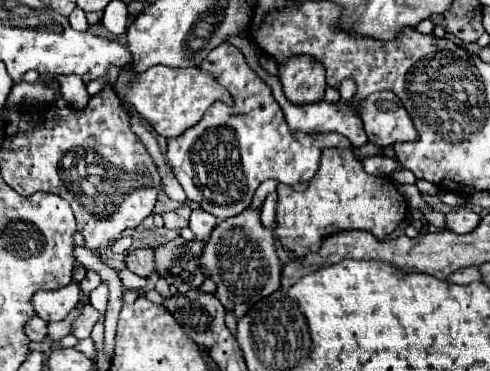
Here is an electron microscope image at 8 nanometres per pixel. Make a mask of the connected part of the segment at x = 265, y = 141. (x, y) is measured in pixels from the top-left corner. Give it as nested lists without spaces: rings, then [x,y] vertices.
[[[224,42],[214,48],[200,68],[212,72],[228,88],[234,106],[222,102],[212,104],[196,126],[168,140],[166,156],[188,200],[198,202],[202,210],[214,214],[218,220],[246,210],[264,180],[274,178],[284,184],[308,182],[318,170],[324,148],[350,148],[350,142],[336,132],[308,136],[290,130],[270,86],[248,66],[244,54],[232,44]]]

